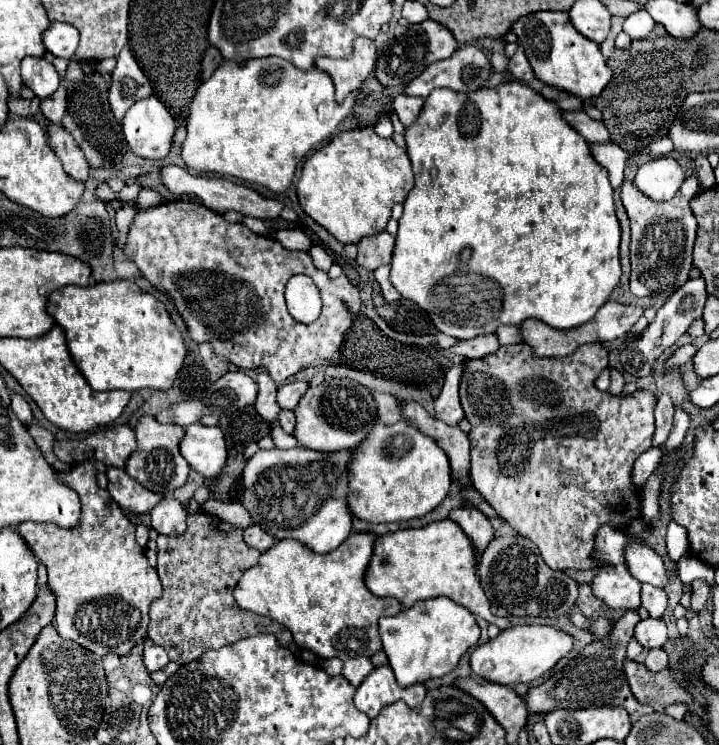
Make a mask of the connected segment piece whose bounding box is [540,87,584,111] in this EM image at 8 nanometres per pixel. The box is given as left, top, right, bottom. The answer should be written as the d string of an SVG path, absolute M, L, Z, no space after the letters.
M544 87L540 93L546 95L546 99L556 101L558 107L562 107L564 111L578 111L578 107L584 107L584 103L576 95L570 95L566 91L556 89L556 87Z

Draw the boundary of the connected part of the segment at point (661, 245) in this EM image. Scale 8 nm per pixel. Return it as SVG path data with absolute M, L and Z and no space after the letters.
M688 175L688 179L678 189L674 199L664 203L654 203L642 195L634 183L622 183L622 203L630 219L632 245L630 245L630 291L636 297L656 297L668 299L678 287L688 281L688 271L692 269L692 245L696 239L696 219L690 211L690 199L698 193L698 179Z

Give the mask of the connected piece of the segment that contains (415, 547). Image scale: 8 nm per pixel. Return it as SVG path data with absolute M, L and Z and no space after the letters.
M434 521L420 529L402 529L376 537L372 561L366 569L366 587L376 597L394 597L404 607L410 607L424 599L448 597L458 605L466 607L470 613L486 619L489 624L497 625L501 630L512 625L507 617L497 617L490 613L490 603L482 585L478 583L476 571L476 549L468 535L450 521Z

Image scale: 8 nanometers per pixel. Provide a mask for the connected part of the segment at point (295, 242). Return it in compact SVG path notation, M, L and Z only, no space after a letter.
M280 229L274 233L274 239L290 251L308 251L312 247L310 237L300 229Z

